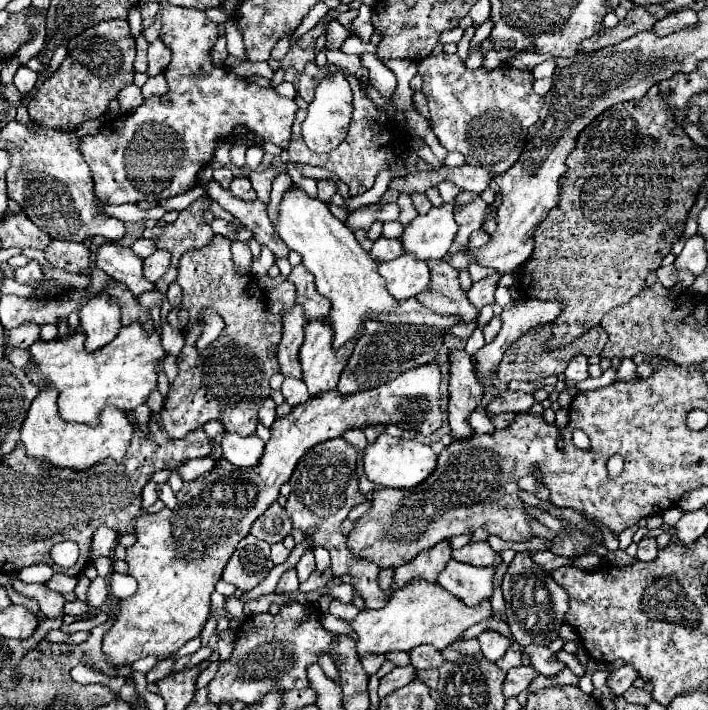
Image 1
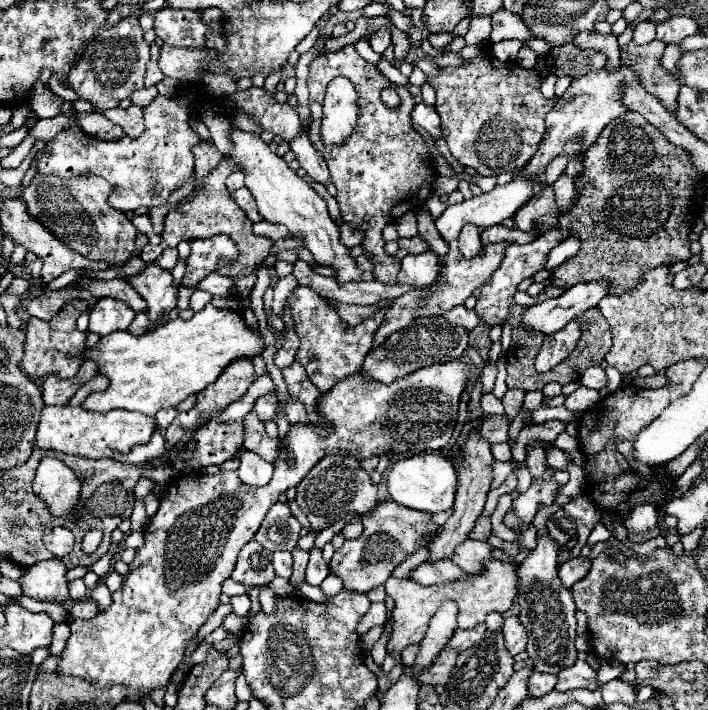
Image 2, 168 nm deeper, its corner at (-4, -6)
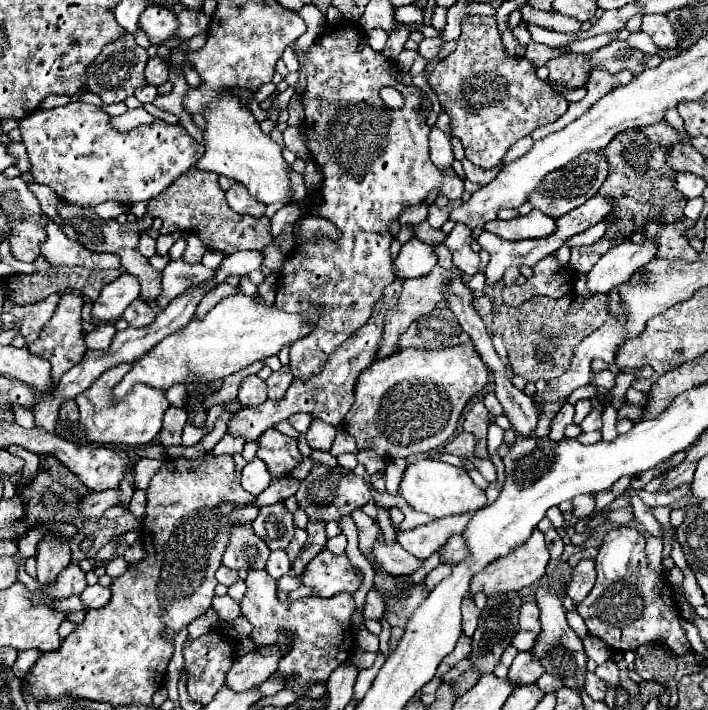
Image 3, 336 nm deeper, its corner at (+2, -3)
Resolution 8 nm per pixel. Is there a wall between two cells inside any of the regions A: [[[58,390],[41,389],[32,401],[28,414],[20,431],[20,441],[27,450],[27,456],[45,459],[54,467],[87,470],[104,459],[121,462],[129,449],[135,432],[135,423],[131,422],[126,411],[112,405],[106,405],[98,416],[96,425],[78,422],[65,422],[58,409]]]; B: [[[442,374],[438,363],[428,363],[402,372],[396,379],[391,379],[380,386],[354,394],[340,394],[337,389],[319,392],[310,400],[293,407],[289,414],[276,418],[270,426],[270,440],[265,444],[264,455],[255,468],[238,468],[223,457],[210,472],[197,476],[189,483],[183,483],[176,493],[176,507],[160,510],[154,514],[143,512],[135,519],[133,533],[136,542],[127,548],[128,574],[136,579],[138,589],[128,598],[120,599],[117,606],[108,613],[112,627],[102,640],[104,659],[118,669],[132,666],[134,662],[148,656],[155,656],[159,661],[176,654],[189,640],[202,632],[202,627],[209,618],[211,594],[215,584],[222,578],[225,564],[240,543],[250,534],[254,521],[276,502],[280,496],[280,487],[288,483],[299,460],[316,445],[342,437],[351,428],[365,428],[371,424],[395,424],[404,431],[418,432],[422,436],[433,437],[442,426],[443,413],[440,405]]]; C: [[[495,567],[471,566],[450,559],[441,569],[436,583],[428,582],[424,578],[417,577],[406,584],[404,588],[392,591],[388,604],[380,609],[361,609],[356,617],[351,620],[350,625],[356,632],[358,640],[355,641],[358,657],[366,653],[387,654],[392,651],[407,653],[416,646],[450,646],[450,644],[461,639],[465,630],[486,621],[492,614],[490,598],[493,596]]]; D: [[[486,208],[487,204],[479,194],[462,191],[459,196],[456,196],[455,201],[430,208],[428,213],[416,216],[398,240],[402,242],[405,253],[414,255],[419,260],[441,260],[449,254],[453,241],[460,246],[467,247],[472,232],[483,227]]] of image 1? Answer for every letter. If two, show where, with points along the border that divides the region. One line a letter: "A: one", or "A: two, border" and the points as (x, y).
A: one
B: one
C: two, border (436, 583), (471, 606), (477, 605), (484, 599), (489, 599)
D: two, border (455, 200), (457, 206), (454, 209), (454, 221), (456, 223), (454, 240)

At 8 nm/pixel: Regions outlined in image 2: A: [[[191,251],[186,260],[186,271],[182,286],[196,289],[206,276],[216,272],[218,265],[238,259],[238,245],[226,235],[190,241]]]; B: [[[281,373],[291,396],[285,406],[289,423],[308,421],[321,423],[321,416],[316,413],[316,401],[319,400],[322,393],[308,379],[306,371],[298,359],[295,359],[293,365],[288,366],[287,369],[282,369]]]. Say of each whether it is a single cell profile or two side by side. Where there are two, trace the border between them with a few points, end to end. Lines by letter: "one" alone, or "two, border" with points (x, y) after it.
A: one
B: two, border (291, 397), (303, 404), (309, 420)

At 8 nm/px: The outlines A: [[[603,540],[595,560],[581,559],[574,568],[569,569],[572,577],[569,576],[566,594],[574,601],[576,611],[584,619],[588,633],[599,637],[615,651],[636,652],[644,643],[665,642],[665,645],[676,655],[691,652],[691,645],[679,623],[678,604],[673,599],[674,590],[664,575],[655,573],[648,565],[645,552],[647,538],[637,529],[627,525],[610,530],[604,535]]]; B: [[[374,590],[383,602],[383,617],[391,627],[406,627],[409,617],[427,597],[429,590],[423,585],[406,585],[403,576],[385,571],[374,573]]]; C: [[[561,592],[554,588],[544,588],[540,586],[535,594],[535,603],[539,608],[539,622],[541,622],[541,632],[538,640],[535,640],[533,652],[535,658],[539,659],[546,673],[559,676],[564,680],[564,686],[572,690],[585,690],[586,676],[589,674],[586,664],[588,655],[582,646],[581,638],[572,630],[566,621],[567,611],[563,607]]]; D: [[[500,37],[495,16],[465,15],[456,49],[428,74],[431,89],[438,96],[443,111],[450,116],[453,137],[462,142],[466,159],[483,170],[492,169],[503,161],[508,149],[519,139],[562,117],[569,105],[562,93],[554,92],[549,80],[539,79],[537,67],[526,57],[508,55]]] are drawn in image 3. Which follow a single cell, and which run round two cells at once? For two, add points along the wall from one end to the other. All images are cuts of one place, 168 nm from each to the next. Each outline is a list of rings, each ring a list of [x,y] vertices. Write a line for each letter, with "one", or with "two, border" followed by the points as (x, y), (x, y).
A: two, border (595, 560), (596, 578), (593, 586), (576, 606)
B: one
C: one
D: one

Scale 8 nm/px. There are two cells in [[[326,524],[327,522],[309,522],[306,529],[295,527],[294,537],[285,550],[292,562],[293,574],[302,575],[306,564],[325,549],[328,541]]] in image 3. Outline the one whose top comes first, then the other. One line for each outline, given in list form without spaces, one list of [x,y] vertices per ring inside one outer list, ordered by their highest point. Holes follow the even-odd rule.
[[[309,522],[306,527],[307,541],[300,553],[292,563],[293,574],[299,576],[306,570],[306,564],[310,563],[320,551],[325,549],[328,541],[326,533],[327,522]]]
[[[295,527],[295,534],[293,539],[288,544],[288,547],[286,547],[285,553],[287,553],[290,562],[294,562],[296,557],[298,556],[298,553],[302,550],[302,547],[304,547],[305,543],[307,541],[307,532],[306,529],[301,529],[300,527]]]

